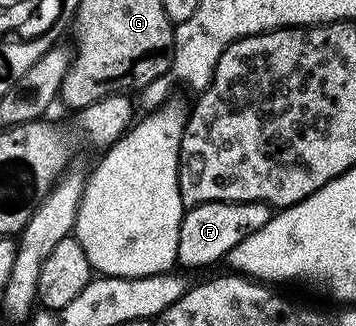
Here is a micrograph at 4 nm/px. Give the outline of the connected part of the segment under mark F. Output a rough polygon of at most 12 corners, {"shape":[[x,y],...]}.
{"shape":[[260,201],[190,206],[177,235],[178,264],[222,262],[261,231]]}

